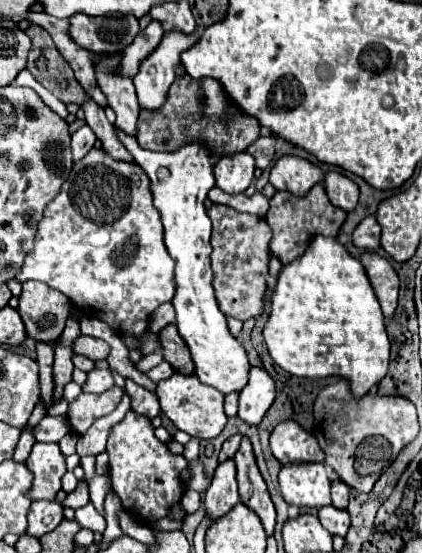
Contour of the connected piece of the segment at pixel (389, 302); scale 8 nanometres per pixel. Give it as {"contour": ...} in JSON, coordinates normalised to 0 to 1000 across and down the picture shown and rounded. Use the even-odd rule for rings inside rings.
{"contour":[[[858,456],[853,474],[867,488],[867,499],[886,521],[886,532],[905,553],[910,575],[924,579],[934,571],[938,550],[943,550],[943,524],[948,524],[948,510],[943,510],[943,495],[934,492],[929,477],[896,463],[891,456]]]}

